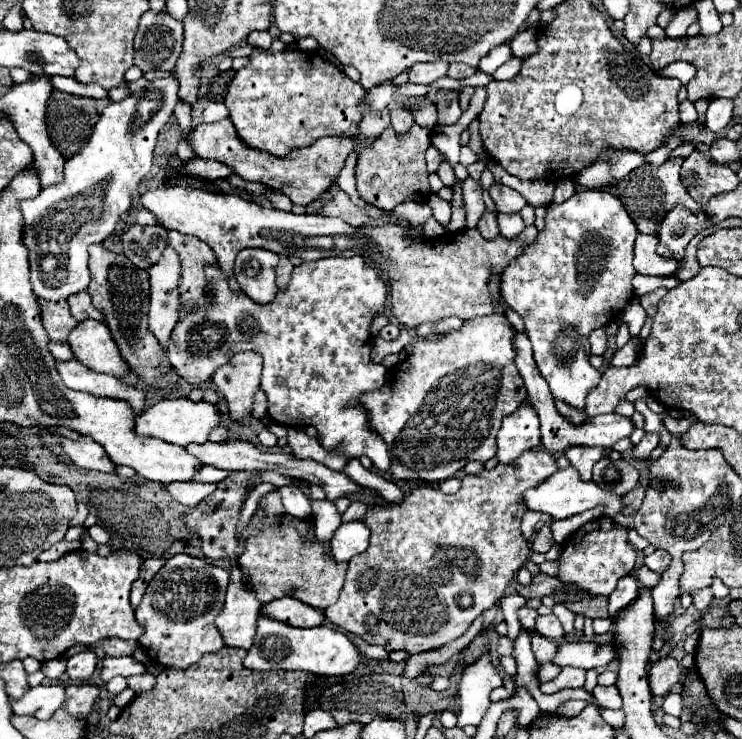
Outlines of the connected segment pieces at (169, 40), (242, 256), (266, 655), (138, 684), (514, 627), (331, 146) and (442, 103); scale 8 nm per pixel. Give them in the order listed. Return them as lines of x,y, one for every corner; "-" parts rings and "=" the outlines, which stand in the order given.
148,10
142,18
140,18
140,26
138,32
134,36
134,64
142,70
166,70
172,72
176,66
176,60
182,52
182,22
174,20
168,12
152,12
=
242,250
238,256
236,256
236,262
234,262
234,276
240,284
240,288
258,304
266,304
266,302
272,302
278,288
276,288
276,262
278,262
278,256
268,252
268,250
=
268,616
258,618
258,630
244,658
248,670
306,670
320,676
344,676
354,672
360,664
360,654
348,636
332,626
318,628
294,628
=
142,674
142,676
132,676
132,678
126,678
128,682
128,688
132,688
136,694
138,692
146,692
146,690
152,690
156,678
152,674
=
512,594
500,600
500,608
504,612
504,622
508,624
508,638
514,642
518,638
518,630
520,630
520,622
518,622
518,610
526,604
526,600
520,594
=
388,110
378,112
378,114
370,114
370,116
362,118
360,134
356,138
350,138
350,140
348,138
332,138
332,136
320,138
318,142
314,142
308,148
292,150
286,158
272,158
270,154
264,154
258,150
248,150
248,146
244,146
240,142
230,118
224,118
224,120
214,122
214,124
200,124
190,134
188,142
194,146
194,152
198,158
228,164
240,178
244,178
248,182
260,182
266,188
272,188
272,190
286,194
294,204
308,206
310,202
314,202
320,194
324,194
334,184
334,180
338,178
340,170
344,168
344,162
346,162
348,154
354,150
354,146
362,140
374,140
388,126
390,126
=
442,90
436,100
438,108
438,124
458,122
462,110
459,105
459,93
456,90

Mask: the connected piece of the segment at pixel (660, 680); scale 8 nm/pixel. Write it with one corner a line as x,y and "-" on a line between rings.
662,658
654,662
650,670
650,688
654,696
664,696
680,680
680,666
674,658

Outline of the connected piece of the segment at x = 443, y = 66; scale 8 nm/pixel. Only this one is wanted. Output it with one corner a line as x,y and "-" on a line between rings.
442,60
414,64
408,70
408,82
414,82
414,84
432,84
438,78
446,76
446,70
448,70
448,64
442,62

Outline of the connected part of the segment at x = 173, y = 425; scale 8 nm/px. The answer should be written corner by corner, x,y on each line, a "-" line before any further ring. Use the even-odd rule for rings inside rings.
162,398
154,404
150,404
142,414
134,420
134,432
138,436
152,436
160,438
164,442
172,442
178,446
188,446
192,442
202,444
208,440
208,434
212,428
220,424
220,412
216,406
208,402
192,402
188,398

